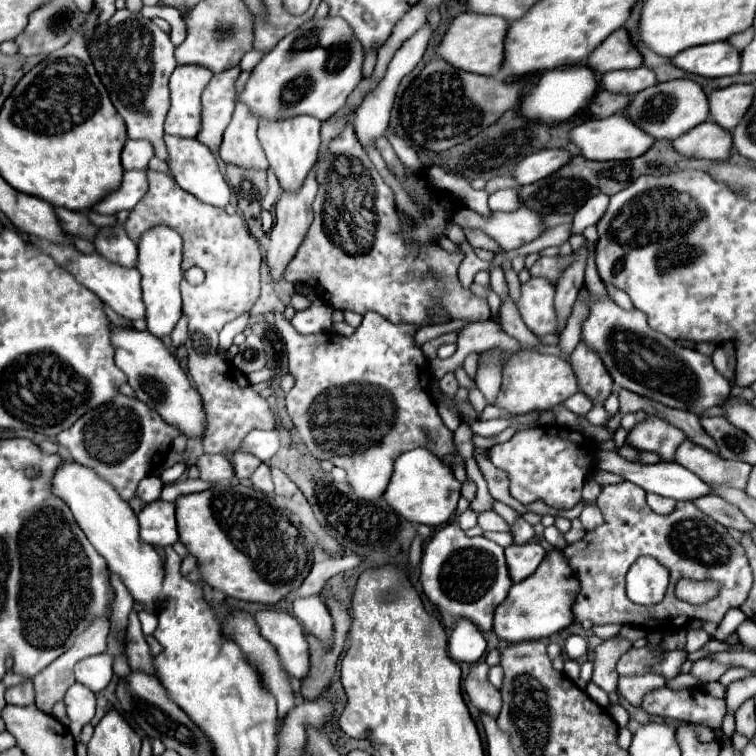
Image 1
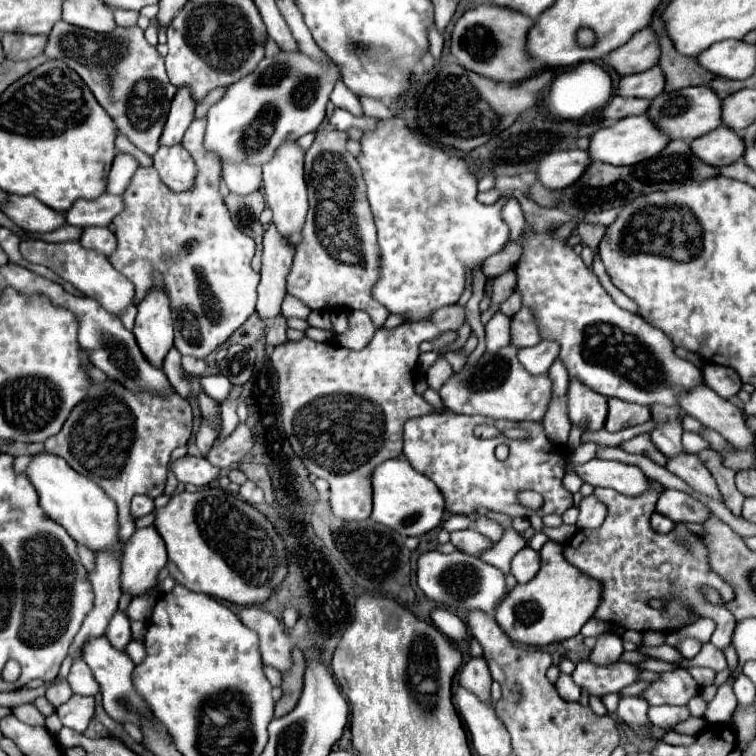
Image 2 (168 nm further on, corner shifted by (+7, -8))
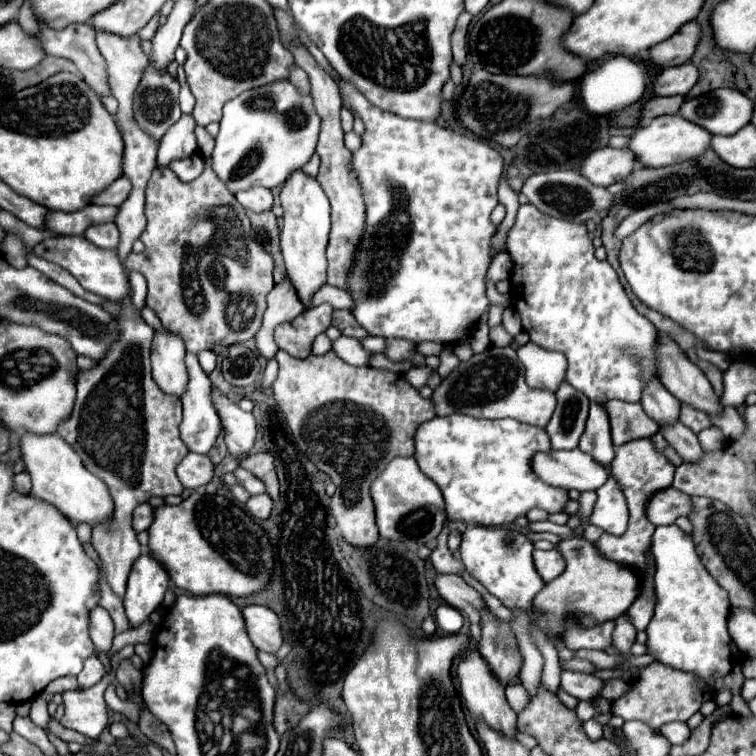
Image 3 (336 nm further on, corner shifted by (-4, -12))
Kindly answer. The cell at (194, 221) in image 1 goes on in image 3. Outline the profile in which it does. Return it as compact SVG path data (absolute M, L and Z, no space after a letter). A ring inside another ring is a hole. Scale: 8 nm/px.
M205 158L205 170L199 178L195 178L193 182L181 182L169 168L155 168L155 172L151 174L151 180L147 184L147 200L145 200L145 218L147 218L147 226L143 230L143 234L139 236L139 240L145 244L145 250L135 254L131 252L127 256L127 260L123 262L123 266L129 272L141 272L147 280L147 306L159 316L159 320L163 322L165 328L169 328L171 332L177 332L183 336L187 352L199 354L203 350L213 350L215 344L219 346L233 346L233 344L241 344L247 342L249 338L255 336L255 332L261 328L261 318L263 312L267 308L265 304L265 296L271 292L273 288L273 258L265 252L263 246L255 244L255 240L251 240L251 226L249 226L249 218L245 216L245 208L235 200L235 196L231 192L227 192L227 186L215 176L213 168L211 168L211 158Z

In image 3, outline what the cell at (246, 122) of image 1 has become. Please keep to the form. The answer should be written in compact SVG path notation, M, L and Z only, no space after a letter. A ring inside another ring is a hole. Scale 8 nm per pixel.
M269 188L243 190L243 192L237 192L235 198L243 208L249 208L253 212L263 212L263 210L269 210L273 206L273 196L271 196Z

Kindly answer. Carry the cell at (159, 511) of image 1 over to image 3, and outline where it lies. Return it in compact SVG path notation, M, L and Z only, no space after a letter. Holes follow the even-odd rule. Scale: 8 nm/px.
M149 552L139 556L131 568L125 594L125 614L131 626L139 626L163 602L169 586L167 570Z

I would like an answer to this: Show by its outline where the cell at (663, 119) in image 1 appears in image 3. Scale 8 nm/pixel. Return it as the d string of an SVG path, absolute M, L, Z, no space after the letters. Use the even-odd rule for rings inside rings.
M717 88L693 100L685 100L679 114L713 136L729 136L749 124L753 102L735 88Z

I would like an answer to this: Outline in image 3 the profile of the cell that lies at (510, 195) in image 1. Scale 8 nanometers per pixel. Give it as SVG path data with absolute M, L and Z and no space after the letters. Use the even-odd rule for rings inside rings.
M525 204L519 208L517 212L517 222L515 226L509 230L509 236L507 236L507 250L513 258L513 272L511 272L511 302L513 302L513 308L519 312L521 320L523 320L523 328L527 330L531 342L537 342L541 348L547 348L547 350L559 350L567 356L567 362L569 362L569 368L567 368L567 382L577 388L579 392L583 392L591 402L597 402L597 404L603 404L603 400L623 400L623 402L641 402L641 394L643 394L643 388L649 384L649 380L657 378L659 374L659 368L657 368L657 340L659 340L659 332L657 328L653 326L653 322L649 322L645 316L641 316L629 296L625 294L619 278L617 278L617 272L603 260L597 260L593 256L593 242L589 240L587 236L587 228L585 224L575 224L575 222L567 222L567 220L555 220L543 212L539 212L533 204Z

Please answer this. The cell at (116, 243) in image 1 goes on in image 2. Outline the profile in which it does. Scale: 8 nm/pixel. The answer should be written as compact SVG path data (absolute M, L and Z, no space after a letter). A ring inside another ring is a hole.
M90 226L90 228L84 228L82 230L80 244L84 248L96 250L96 252L100 252L104 256L110 256L116 250L116 236L114 236L114 232L110 228Z

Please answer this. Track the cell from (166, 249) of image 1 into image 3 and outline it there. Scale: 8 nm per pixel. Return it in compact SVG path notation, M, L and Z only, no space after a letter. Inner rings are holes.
M155 332L151 344L151 364L153 380L167 394L181 396L187 386L187 368L185 368L185 344L181 336L173 332Z

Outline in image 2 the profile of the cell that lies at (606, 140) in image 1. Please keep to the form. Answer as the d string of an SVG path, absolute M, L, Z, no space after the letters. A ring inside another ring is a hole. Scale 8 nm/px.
M642 114L642 116L628 116L626 120L618 120L608 128L600 128L592 136L588 152L598 162L608 162L614 166L632 166L660 154L668 146L668 142L670 138L660 128L656 128L656 124L652 124L652 120L646 114Z

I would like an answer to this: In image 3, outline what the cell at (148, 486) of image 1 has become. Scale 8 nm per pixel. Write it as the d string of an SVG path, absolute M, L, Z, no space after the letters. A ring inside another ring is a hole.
M145 502L139 508L135 508L135 512L133 512L133 528L137 532L147 530L151 526L151 522L153 522L153 506L151 504Z

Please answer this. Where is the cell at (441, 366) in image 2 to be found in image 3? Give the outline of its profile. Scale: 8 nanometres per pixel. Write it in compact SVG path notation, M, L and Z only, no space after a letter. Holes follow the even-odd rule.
M443 348L443 352L441 352L441 364L437 368L439 376L445 376L447 372L453 372L457 366L459 366L459 358L451 352L451 348Z

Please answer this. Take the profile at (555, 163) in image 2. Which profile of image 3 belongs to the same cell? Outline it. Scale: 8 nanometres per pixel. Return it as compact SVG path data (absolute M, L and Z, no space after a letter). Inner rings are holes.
M609 146L597 148L595 152L587 154L579 162L581 176L591 180L591 184L599 184L603 188L607 188L615 182L623 182L625 178L629 178L629 174L635 168L637 168L637 162L627 148L615 150Z

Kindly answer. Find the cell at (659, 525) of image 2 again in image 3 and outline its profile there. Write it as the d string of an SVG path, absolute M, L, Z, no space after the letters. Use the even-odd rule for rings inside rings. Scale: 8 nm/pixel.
M659 526L653 534L651 552L657 562L657 606L655 616L645 630L649 652L655 654L659 662L671 668L695 672L715 690L725 686L731 688L733 712L737 716L751 716L747 702L739 694L745 680L741 674L741 664L745 656L739 652L739 648L735 648L735 642L727 634L727 619L731 608L728 593L705 570L695 552L693 538L685 534L679 526Z

